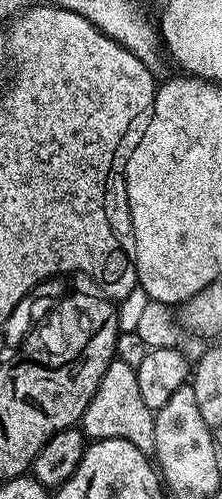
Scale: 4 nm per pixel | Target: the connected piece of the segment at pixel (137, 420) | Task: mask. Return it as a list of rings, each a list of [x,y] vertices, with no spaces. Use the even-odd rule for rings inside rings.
[[[121,359],[111,361],[104,371],[88,407],[84,411],[80,428],[87,438],[115,437],[132,443],[137,449],[146,451],[154,443],[154,413],[144,407],[140,399],[140,383],[136,383],[137,368]]]

